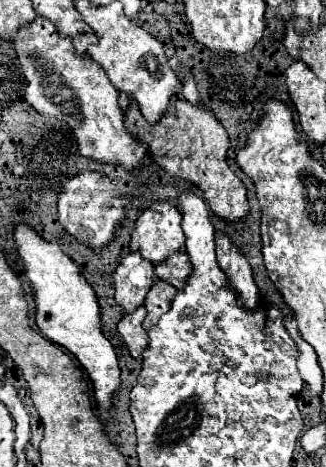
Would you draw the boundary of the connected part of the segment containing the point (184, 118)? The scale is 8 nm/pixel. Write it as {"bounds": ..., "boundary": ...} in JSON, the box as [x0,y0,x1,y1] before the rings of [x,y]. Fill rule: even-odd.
{"bounds":[125,99,249,223],"boundary":[[[175,99],[163,115],[163,119],[157,125],[151,125],[145,121],[145,117],[139,113],[139,107],[133,101],[125,113],[125,125],[129,127],[129,133],[133,137],[139,137],[139,141],[149,145],[149,155],[165,173],[177,177],[183,183],[193,183],[197,189],[201,189],[203,199],[207,201],[213,215],[233,223],[241,221],[249,213],[245,185],[229,169],[225,161],[225,153],[231,147],[229,137],[223,125],[213,117],[209,109],[195,107],[189,101]]]}

